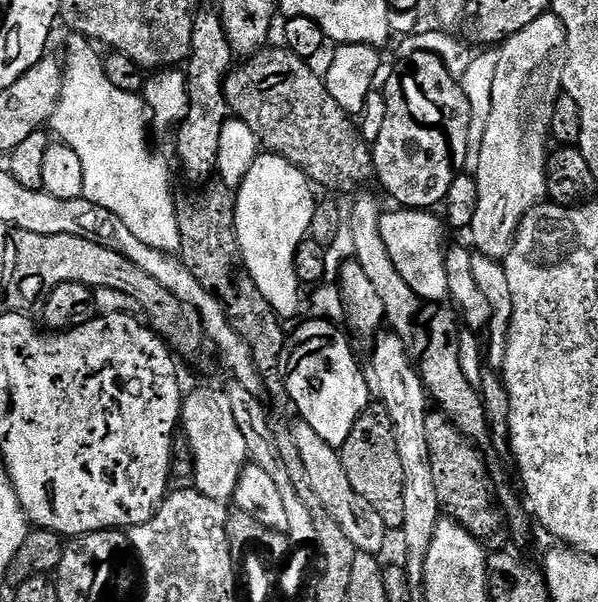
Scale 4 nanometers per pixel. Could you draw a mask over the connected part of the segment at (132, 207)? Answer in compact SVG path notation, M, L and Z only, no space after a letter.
M71 36L70 50L64 56L64 80L62 98L49 124L58 132L57 140L76 151L83 168L82 196L100 207L108 207L112 215L120 215L124 224L132 230L148 247L156 247L165 253L181 254L180 227L178 226L178 206L176 196L170 190L170 169L162 157L157 157L152 150L146 149L146 129L148 113L144 108L143 98L137 93L122 91L114 87L105 74L103 54L87 38Z

